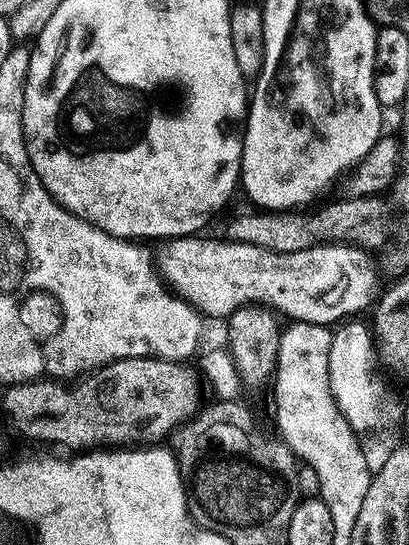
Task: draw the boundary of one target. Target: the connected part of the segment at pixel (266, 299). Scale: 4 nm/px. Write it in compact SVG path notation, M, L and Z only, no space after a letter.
M176 236L161 246L156 260L154 256L154 264L169 289L205 317L227 318L245 306L267 306L277 313L285 312L292 322L332 326L345 318L355 317L352 315L364 307L367 309L377 295L376 272L372 269L371 258L362 249L351 243L322 243L294 253L278 253L229 238L211 240L208 236Z

